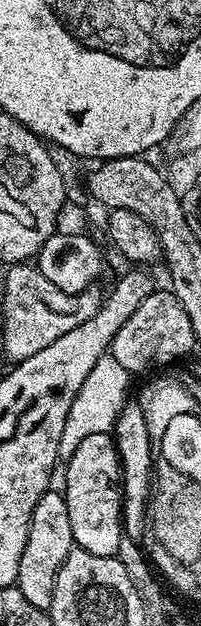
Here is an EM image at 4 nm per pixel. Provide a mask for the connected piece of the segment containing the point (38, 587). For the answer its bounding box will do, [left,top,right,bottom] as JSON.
[16,491,74,609]

